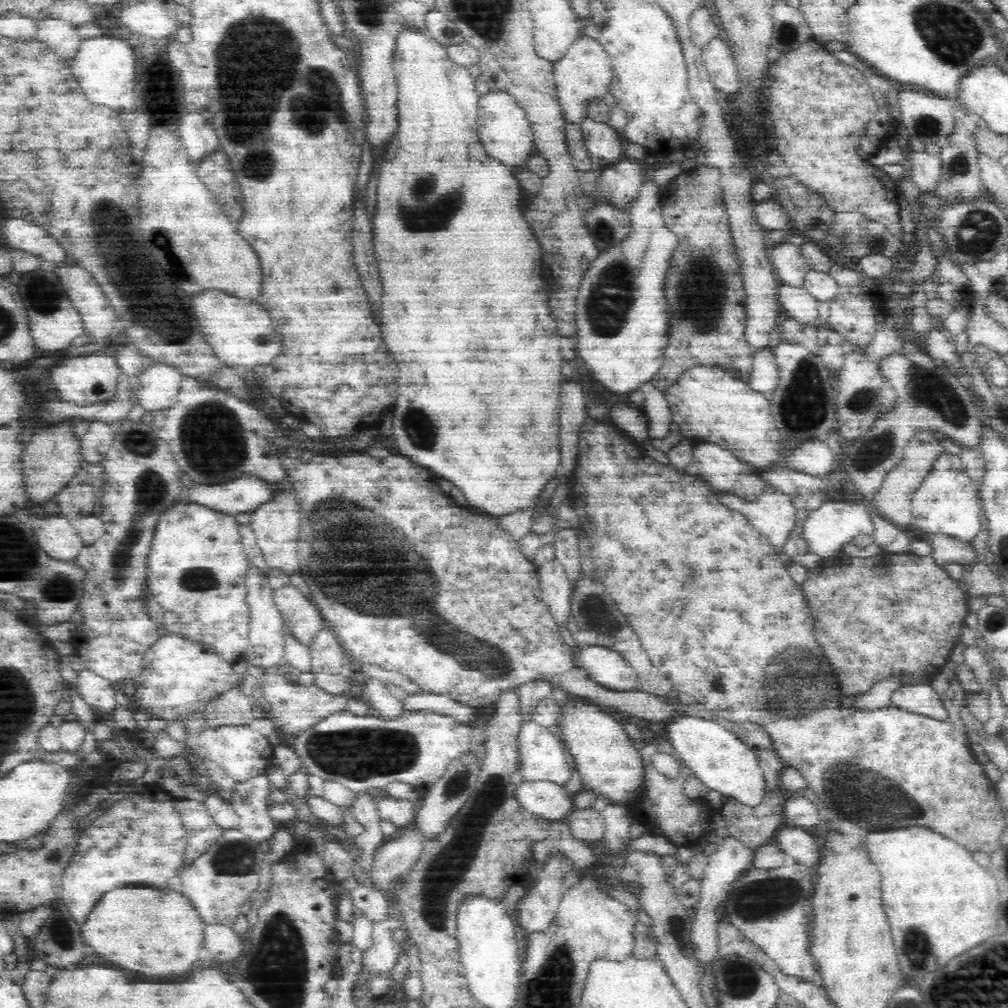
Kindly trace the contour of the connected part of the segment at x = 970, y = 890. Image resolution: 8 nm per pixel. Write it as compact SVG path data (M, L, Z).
M908 826L888 832L872 832L866 840L870 859L882 872L882 898L884 910L888 912L895 950L900 960L902 972L922 978L924 972L932 972L944 966L952 956L958 956L976 944L999 936L998 909L999 886L997 878L982 864L978 864L970 850L952 838L928 828L928 826Z

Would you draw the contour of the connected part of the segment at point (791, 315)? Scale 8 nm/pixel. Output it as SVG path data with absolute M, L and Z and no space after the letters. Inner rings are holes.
M780 281L777 286L777 300L784 316L788 319L792 319L802 326L819 323L817 317L819 301L802 285L794 286Z

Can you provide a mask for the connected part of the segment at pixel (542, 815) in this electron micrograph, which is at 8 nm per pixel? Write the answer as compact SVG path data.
M517 779L513 796L528 815L550 822L564 821L576 805L570 795L570 787L555 782Z

